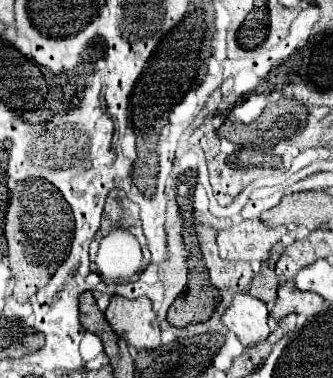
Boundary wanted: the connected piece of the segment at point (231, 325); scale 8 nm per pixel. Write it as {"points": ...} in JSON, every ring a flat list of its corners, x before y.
{"points":[[239,291,233,295,233,301,221,315,221,321,229,331,239,337,245,347,251,347,257,341,267,339,267,335,271,333,267,325,267,315,269,309,261,299]]}

